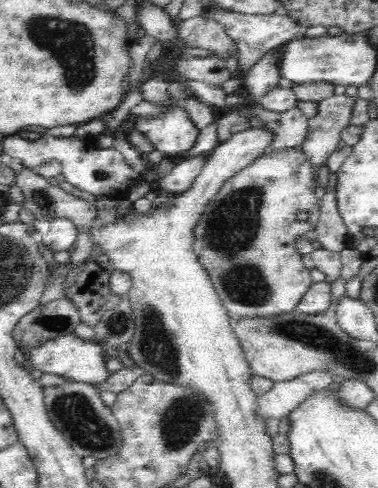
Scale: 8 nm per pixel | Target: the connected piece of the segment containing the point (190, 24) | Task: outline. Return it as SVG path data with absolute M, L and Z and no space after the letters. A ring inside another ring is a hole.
M195 16L185 20L174 20L179 38L188 47L200 47L214 51L216 57L226 60L235 53L237 47L233 39L226 33L226 30L212 18Z

